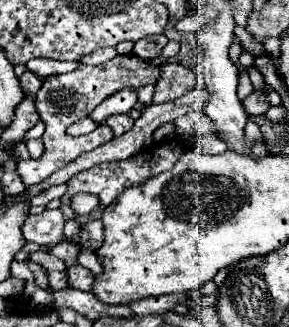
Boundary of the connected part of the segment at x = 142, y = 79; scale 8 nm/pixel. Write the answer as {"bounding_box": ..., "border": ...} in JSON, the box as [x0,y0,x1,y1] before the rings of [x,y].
{"bounding_box":[18,54,160,186],"border":[[[118,54],[116,58],[112,58],[100,66],[80,66],[68,74],[48,76],[36,94],[36,108],[38,108],[40,120],[46,124],[46,132],[42,136],[44,154],[38,160],[21,160],[18,162],[18,172],[20,172],[22,180],[28,186],[40,184],[50,174],[54,174],[62,166],[70,164],[72,160],[76,160],[80,154],[96,150],[104,142],[109,142],[114,137],[109,127],[97,127],[92,133],[81,137],[68,136],[66,128],[72,122],[88,116],[100,102],[104,102],[104,98],[112,96],[116,90],[122,90],[124,86],[138,90],[140,86],[156,84],[158,78],[160,78],[160,66],[148,64],[134,54],[128,54],[128,56]]]}

